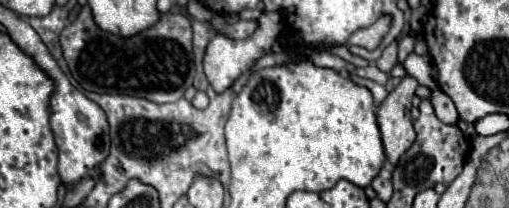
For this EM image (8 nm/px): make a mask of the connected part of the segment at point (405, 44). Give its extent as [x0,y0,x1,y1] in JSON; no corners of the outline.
[398,34,414,62]

